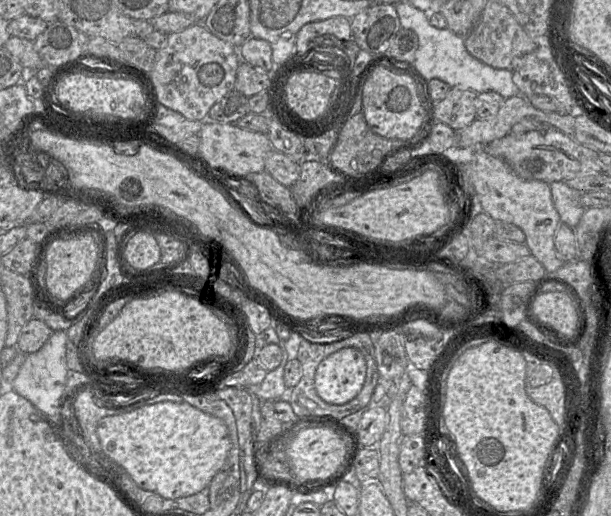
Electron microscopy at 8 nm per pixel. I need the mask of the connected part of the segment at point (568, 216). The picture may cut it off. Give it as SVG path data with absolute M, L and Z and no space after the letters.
M563 181L552 182L549 187L561 223L567 224L571 228L575 227L585 211L580 204L580 194L585 191L571 188Z

